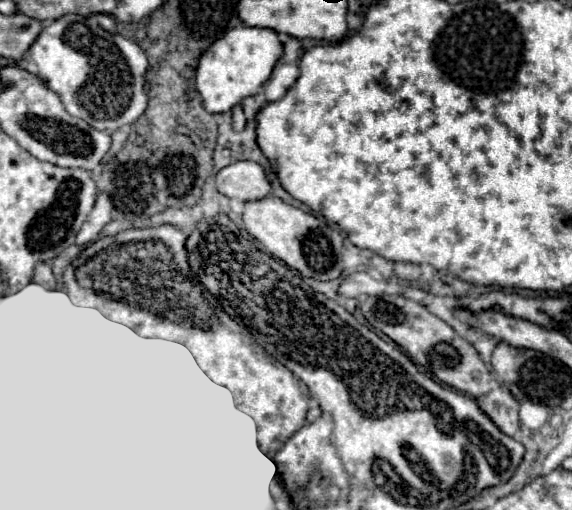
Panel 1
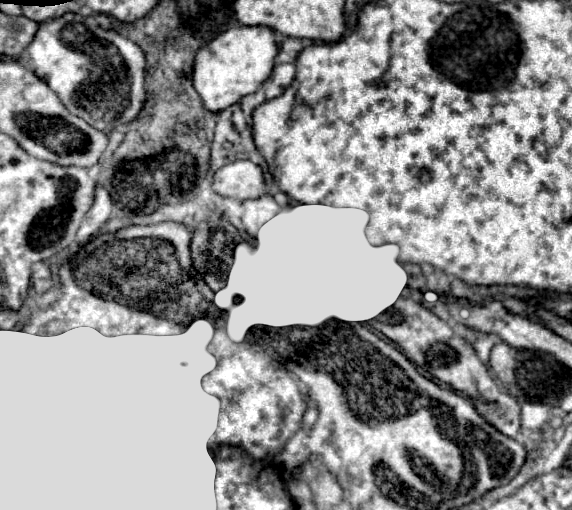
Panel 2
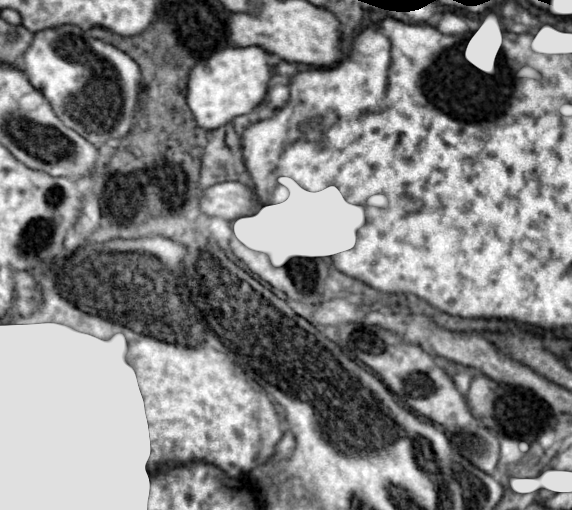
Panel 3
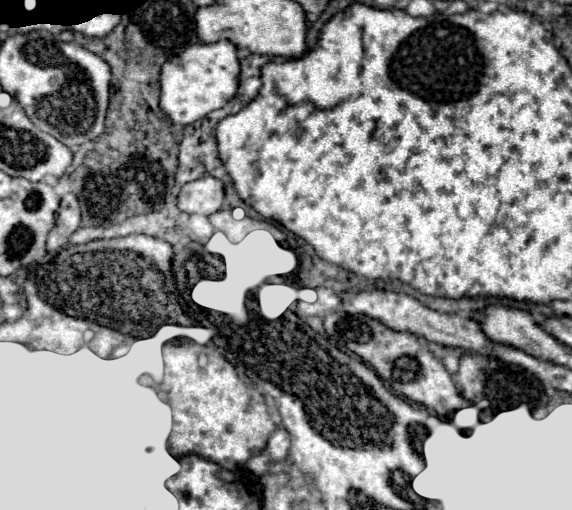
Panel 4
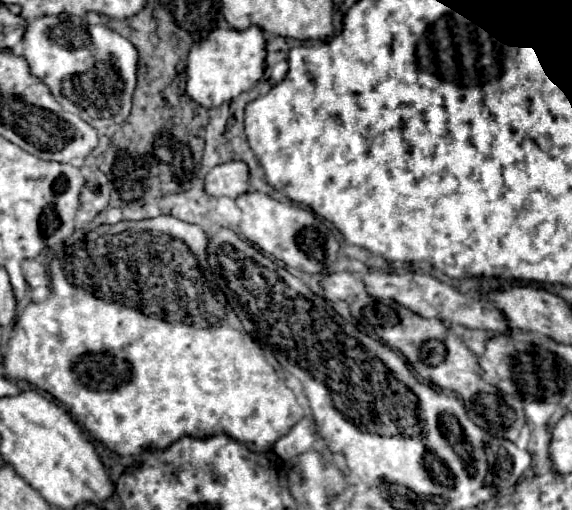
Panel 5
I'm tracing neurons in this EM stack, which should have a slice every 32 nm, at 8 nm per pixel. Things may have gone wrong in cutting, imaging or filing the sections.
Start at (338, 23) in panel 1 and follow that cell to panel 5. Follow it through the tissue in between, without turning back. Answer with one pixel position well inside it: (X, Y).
(293, 5)

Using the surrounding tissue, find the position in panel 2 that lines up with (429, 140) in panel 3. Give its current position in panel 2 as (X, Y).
(435, 109)

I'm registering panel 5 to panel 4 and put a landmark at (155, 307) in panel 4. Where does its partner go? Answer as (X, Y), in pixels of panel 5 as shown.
(184, 290)

